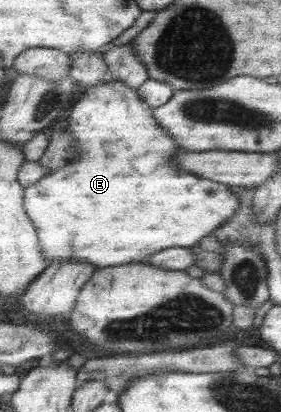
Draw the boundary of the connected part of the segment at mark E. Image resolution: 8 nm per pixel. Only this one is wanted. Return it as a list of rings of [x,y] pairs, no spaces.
[[[116,79],[107,80],[106,83],[99,83],[98,86],[83,92],[82,97],[74,103],[72,111],[68,113],[64,130],[75,141],[73,143],[74,159],[66,167],[62,167],[62,169],[58,169],[48,176],[42,177],[36,183],[23,188],[24,213],[36,230],[39,250],[44,254],[49,264],[61,262],[63,259],[68,258],[91,263],[91,266],[94,266],[95,269],[142,263],[145,257],[157,251],[168,248],[188,248],[194,243],[198,243],[199,239],[202,239],[205,235],[213,234],[216,229],[219,229],[239,208],[239,197],[236,197],[227,186],[206,179],[198,179],[198,177],[176,168],[174,156],[179,151],[178,144],[170,136],[167,136],[162,128],[159,128],[158,123],[152,117],[152,110],[138,98],[136,90],[126,87],[124,83],[120,83]]]

